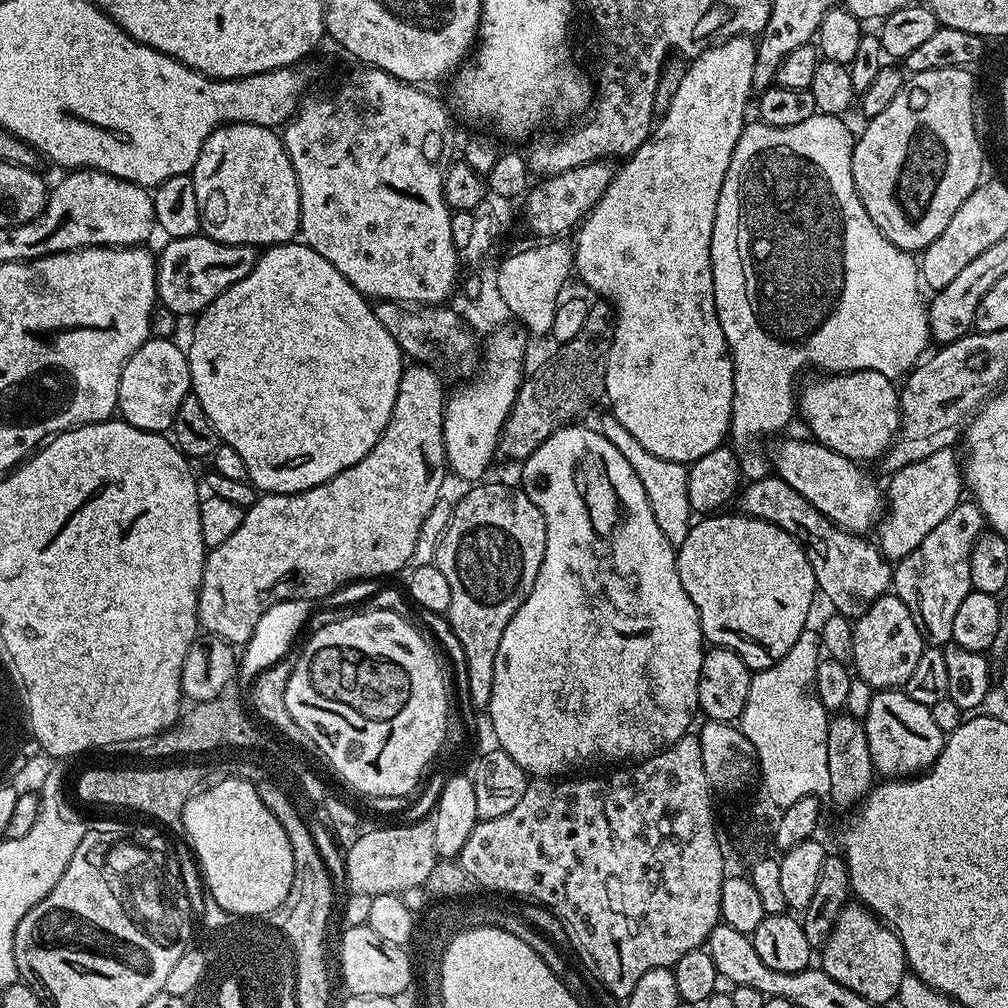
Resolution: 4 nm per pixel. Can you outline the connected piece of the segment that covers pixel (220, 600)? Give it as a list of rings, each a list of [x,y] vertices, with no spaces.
[[[412,362],[401,371],[398,382],[398,394],[394,398],[394,410],[390,410],[390,422],[386,422],[386,430],[374,442],[370,454],[354,466],[342,470],[334,478],[322,482],[305,492],[289,492],[287,494],[264,494],[257,499],[256,503],[246,509],[242,518],[242,526],[222,542],[222,546],[214,546],[204,557],[204,569],[202,570],[202,582],[200,583],[200,597],[198,598],[198,610],[196,618],[199,627],[205,633],[222,638],[233,646],[243,646],[247,643],[262,614],[274,606],[275,603],[286,602],[292,599],[306,599],[320,602],[331,596],[335,590],[344,588],[356,581],[375,581],[380,576],[388,576],[396,572],[400,567],[407,565],[414,554],[415,543],[418,542],[419,531],[426,521],[426,516],[433,509],[434,504],[442,499],[440,492],[444,488],[444,472],[446,476],[446,461],[444,459],[444,405],[446,403],[446,391],[440,381],[438,373],[432,369],[433,365],[428,362]]]

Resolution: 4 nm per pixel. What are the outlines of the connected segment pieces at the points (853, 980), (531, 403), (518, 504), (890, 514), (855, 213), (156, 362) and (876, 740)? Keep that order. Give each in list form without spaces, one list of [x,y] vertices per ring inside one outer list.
[[[856,902],[845,904],[822,949],[822,967],[834,982],[854,990],[862,998],[884,1006],[887,1000],[896,1000],[898,986],[906,971],[904,947],[893,929],[885,926],[880,917]]]
[[[602,298],[595,299],[588,308],[585,325],[578,332],[576,338],[561,345],[549,363],[541,371],[527,377],[515,396],[514,406],[507,416],[503,426],[503,434],[499,438],[497,455],[508,460],[523,462],[550,436],[550,434],[575,421],[586,408],[594,402],[603,399],[605,390],[606,366],[608,365],[609,346],[612,344],[614,330],[614,310],[609,301]]]
[[[480,482],[469,487],[472,489],[460,501],[455,501],[452,520],[436,548],[434,561],[436,567],[442,570],[442,574],[446,574],[446,582],[450,582],[450,606],[446,619],[448,619],[449,626],[452,627],[453,634],[456,635],[457,642],[460,643],[461,650],[464,651],[464,668],[468,671],[468,700],[480,710],[487,709],[490,694],[494,690],[494,658],[498,658],[498,642],[502,642],[502,634],[506,634],[506,626],[510,622],[510,618],[514,618],[518,606],[522,606],[522,602],[530,594],[530,590],[534,586],[534,578],[538,578],[538,570],[542,566],[542,558],[546,554],[546,518],[542,514],[542,510],[538,510],[538,506],[534,506],[534,502],[530,502],[523,487],[511,488],[508,484],[488,483]]]
[[[952,448],[938,450],[938,454],[922,458],[922,462],[910,462],[910,466],[902,466],[902,470],[891,473],[888,488],[886,484],[886,511],[878,525],[878,547],[889,561],[899,562],[906,558],[906,554],[913,552],[922,538],[961,503],[962,460],[954,453]]]
[[[817,114],[806,118],[806,122],[798,122],[798,126],[785,128],[759,122],[749,123],[738,138],[738,146],[734,146],[734,154],[726,170],[712,231],[712,277],[718,322],[728,343],[734,370],[734,402],[730,436],[740,444],[752,444],[756,436],[772,436],[775,432],[782,431],[791,422],[792,416],[794,420],[798,412],[796,375],[811,364],[820,368],[816,370],[824,374],[878,370],[878,374],[900,378],[911,372],[921,357],[929,351],[928,309],[925,297],[920,297],[922,281],[917,257],[894,246],[894,242],[887,240],[882,230],[874,226],[870,214],[866,214],[866,206],[862,206],[862,198],[854,186],[852,169],[854,132],[852,136],[851,130],[843,124],[844,122],[839,116]]]
[[[149,338],[142,347],[126,363],[122,370],[122,378],[118,382],[118,402],[116,407],[119,415],[130,426],[141,428],[147,432],[167,433],[174,422],[174,414],[178,414],[178,406],[182,406],[182,398],[190,395],[192,379],[188,369],[188,357],[185,349],[176,345],[172,338]]]
[[[900,688],[876,690],[871,695],[862,723],[866,742],[870,742],[873,769],[884,778],[911,778],[931,768],[938,754],[942,754],[946,739],[945,732],[934,723],[932,710],[922,706],[922,702],[914,702]]]

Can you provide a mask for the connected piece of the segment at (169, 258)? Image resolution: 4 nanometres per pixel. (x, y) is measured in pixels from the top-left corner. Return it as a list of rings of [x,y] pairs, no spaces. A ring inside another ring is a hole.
[[[203,234],[172,238],[167,243],[156,256],[156,295],[177,318],[195,317],[234,282],[242,282],[254,270],[258,255],[251,244],[223,244]]]

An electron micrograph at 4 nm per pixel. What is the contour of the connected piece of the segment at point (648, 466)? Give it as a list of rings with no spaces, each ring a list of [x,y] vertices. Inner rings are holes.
[[[604,414],[598,423],[598,431],[614,446],[618,446],[618,454],[634,466],[634,474],[638,474],[638,482],[642,482],[642,490],[646,490],[646,498],[650,502],[650,510],[654,510],[654,522],[662,529],[662,534],[674,546],[679,546],[686,538],[694,523],[694,513],[690,506],[690,482],[688,481],[689,465],[670,462],[666,458],[658,458],[658,454],[650,454],[622,422],[618,422],[611,414]]]

